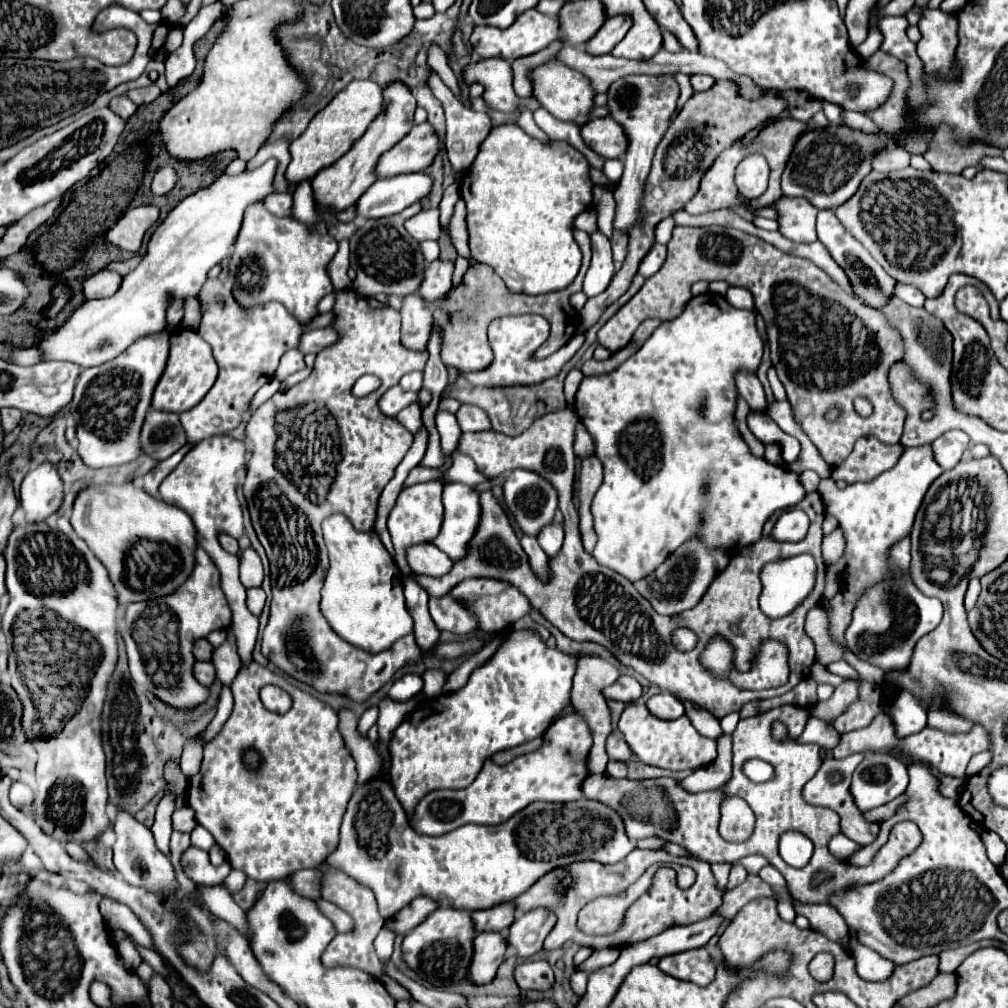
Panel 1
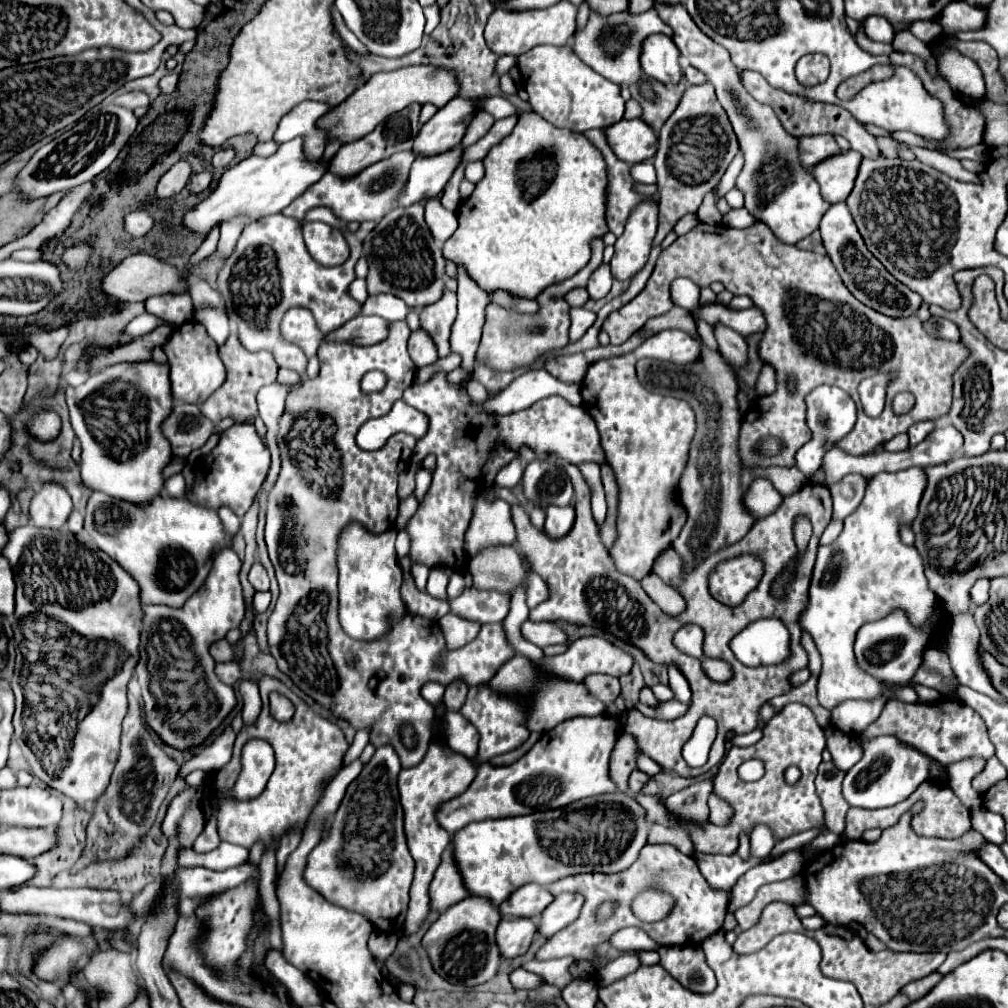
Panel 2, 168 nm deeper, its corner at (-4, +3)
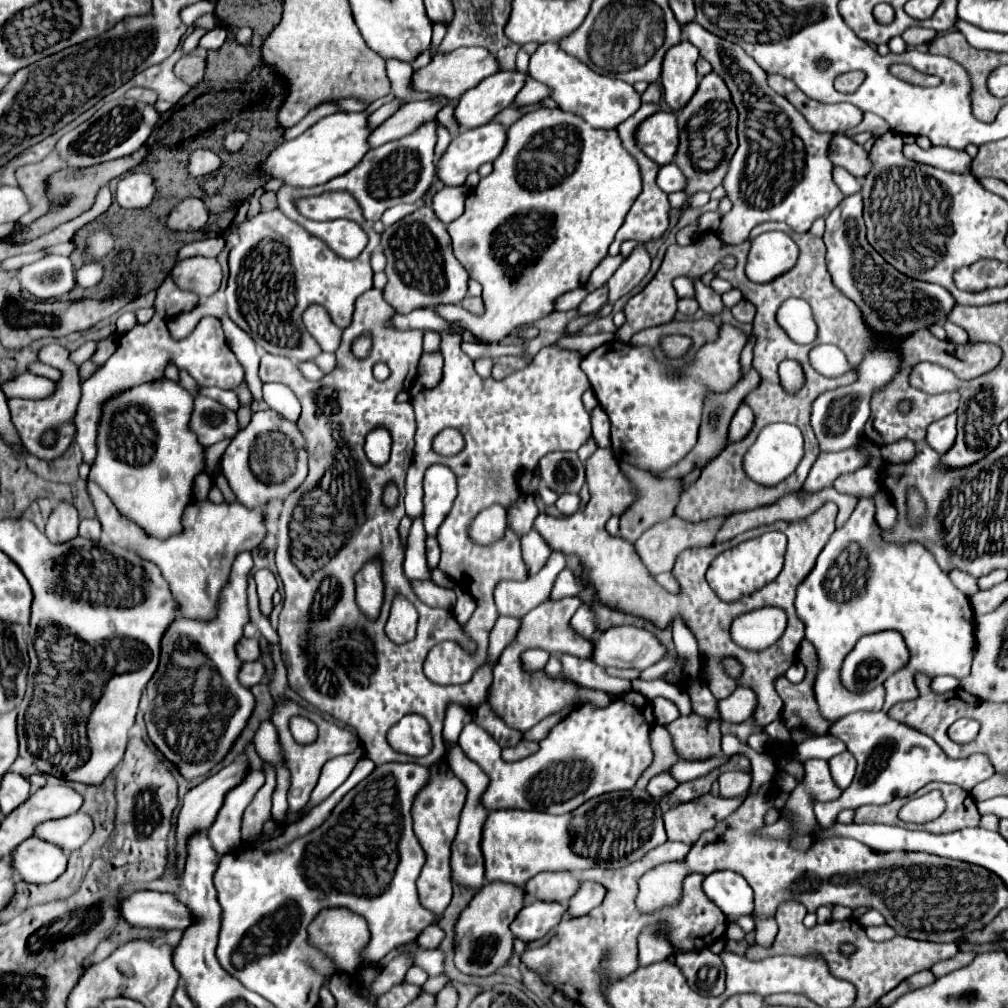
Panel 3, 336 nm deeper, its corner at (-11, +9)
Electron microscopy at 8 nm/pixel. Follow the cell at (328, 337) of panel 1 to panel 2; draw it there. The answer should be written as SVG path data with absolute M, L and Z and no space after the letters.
M357 315L345 327L333 331L333 335L327 335L325 341L329 339L341 339L349 341L355 345L375 345L387 339L389 335L389 321L383 317L367 317L367 315Z

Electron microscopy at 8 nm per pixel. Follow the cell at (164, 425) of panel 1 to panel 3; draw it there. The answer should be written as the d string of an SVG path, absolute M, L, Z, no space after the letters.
M198 395L198 397L194 397L190 429L192 429L192 433L196 433L200 445L204 445L204 447L214 445L222 439L236 435L236 431L238 431L236 413L208 397Z

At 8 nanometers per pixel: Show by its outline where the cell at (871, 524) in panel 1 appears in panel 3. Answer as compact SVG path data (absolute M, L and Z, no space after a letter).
M872 497L860 499L846 525L832 533L830 541L818 555L816 567L800 583L796 593L796 615L806 625L806 639L812 641L812 645L816 647L820 663L814 693L818 699L820 713L830 721L848 715L848 699L838 699L838 689L844 689L840 685L840 665L848 655L848 651L852 651L852 645L856 645L858 637L862 635L884 629L896 629L904 635L904 641L910 649L908 665L896 671L888 681L884 681L886 687L884 711L888 711L892 705L900 701L908 701L918 695L914 683L916 673L928 673L928 677L952 675L956 679L964 679L970 673L974 647L974 617L968 597L952 585L948 573L942 573L934 555L924 545L920 545L918 541L890 543L882 537L882 533L884 529L876 523L876 505Z

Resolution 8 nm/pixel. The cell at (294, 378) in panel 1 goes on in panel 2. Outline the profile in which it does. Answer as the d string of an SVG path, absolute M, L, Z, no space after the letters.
M271 383L267 387L261 387L257 393L256 402L259 405L259 415L267 427L267 443L273 455L273 461L279 461L279 445L277 445L277 431L279 431L279 419L285 411L285 397L289 393L289 387L279 383Z

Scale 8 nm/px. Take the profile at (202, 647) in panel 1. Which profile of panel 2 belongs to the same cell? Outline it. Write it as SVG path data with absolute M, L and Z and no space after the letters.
M225 639L213 643L211 647L211 655L217 663L227 663L227 661L233 661L235 659L235 653L233 653L233 645L227 643Z

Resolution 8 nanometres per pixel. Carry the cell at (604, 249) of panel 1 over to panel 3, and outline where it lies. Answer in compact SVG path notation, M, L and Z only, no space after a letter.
M602 285L596 291L588 293L588 297L578 305L578 309L580 309L580 313L586 315L586 313L600 309L604 303L608 303L608 285Z

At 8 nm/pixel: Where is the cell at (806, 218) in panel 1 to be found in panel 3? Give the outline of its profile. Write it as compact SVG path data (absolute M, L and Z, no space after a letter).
M696 21L682 25L682 33L698 47L700 55L712 65L712 71L724 79L740 113L740 145L724 179L724 189L734 207L722 215L720 239L738 245L748 239L754 225L764 221L784 221L796 233L806 233L816 219L826 217L844 199L832 181L832 163L828 161L832 135L814 131L782 95L772 91L766 83L766 71L740 45L708 33Z

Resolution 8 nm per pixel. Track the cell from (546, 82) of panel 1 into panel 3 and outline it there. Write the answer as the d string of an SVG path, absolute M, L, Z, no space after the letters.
M542 43L534 55L530 55L530 69L528 73L550 87L550 99L558 103L560 111L576 113L582 117L590 127L596 129L614 129L622 121L626 121L632 113L640 107L640 95L634 91L630 83L624 83L620 79L604 77L576 57L564 53L558 43Z

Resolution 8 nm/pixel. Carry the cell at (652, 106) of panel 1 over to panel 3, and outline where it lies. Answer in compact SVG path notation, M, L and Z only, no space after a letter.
M638 243L634 251L620 263L616 273L608 279L608 289L610 289L610 303L620 299L622 295L630 293L650 271L652 257L646 249L644 243Z

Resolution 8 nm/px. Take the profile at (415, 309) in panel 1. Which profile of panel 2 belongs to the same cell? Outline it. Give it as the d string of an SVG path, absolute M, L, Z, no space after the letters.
M413 331L409 337L409 355L415 361L415 365L427 367L433 365L437 361L437 349L433 347L433 343L429 343L429 335L425 335L425 331Z

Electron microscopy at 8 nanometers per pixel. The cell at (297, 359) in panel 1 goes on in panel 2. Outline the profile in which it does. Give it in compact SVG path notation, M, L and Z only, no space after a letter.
M333 211L331 227L337 227L351 247L351 255L343 265L325 267L317 263L305 247L299 223L277 213L249 223L241 233L235 251L225 259L217 273L217 287L223 297L227 317L231 317L237 327L239 341L249 351L271 351L279 367L287 367L297 373L305 373L307 357L297 345L281 339L279 325L287 309L305 307L313 311L315 321L319 321L319 329L323 333L331 333L343 327L361 311L361 303L349 295L349 285L355 281L353 267L361 257L361 241L337 215L333 215Z

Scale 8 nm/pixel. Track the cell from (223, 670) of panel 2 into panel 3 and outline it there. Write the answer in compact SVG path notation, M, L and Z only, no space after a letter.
M260 661L242 663L242 667L240 667L240 683L244 687L252 687L252 685L260 683L262 675L264 675L264 665Z

